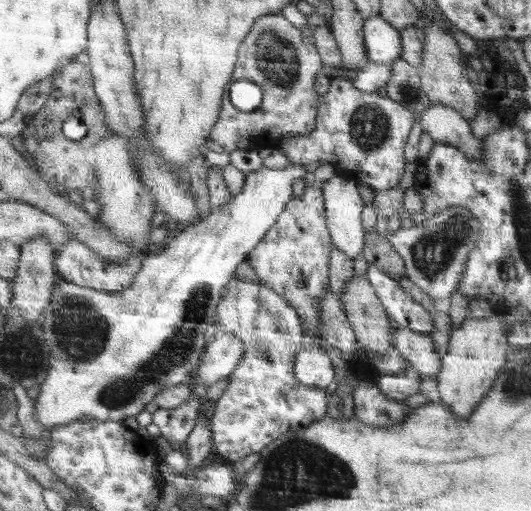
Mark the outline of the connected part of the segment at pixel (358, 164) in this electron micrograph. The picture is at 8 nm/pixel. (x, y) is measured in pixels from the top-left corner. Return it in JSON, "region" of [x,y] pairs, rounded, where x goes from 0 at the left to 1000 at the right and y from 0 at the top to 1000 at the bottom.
{"region":[[[627,147],[620,178],[601,194],[593,256],[571,268],[544,268],[522,288],[552,323],[597,331],[623,323],[635,350],[687,362],[702,378],[729,378],[748,366],[763,327],[763,280],[778,252],[778,221],[733,190],[684,182],[657,159]]]}

